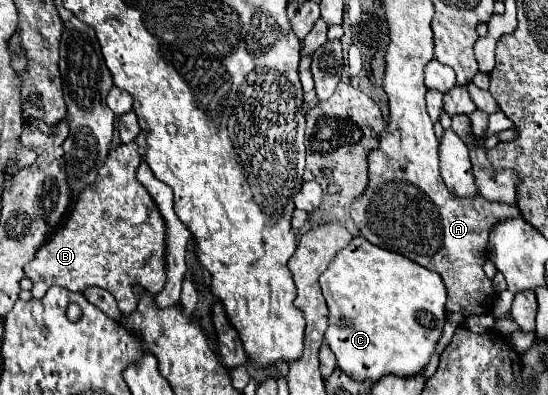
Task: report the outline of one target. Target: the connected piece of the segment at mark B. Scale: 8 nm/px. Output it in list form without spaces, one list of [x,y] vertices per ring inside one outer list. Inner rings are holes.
[[[135,141],[109,151],[97,181],[81,193],[65,223],[37,251],[37,257],[25,265],[25,275],[33,281],[33,297],[41,297],[51,285],[67,287],[69,291],[97,285],[113,293],[123,315],[131,315],[137,307],[137,295],[131,285],[141,283],[153,295],[165,287],[167,229],[153,197],[137,181],[141,161]],[[157,253],[161,253],[161,259],[155,259]]]

